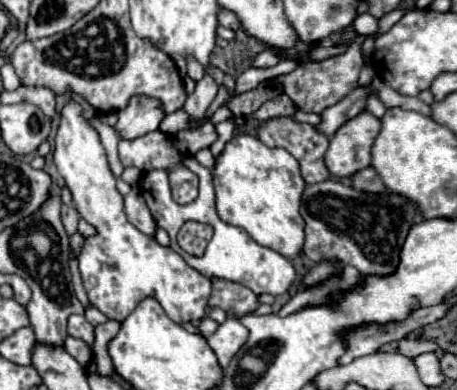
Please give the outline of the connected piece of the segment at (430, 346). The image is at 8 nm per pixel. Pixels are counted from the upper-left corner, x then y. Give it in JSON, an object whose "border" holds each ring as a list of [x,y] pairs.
{"border":[[[402,338],[402,340],[396,340],[392,344],[384,344],[384,348],[380,348],[382,352],[400,352],[402,356],[408,356],[408,358],[416,358],[424,352],[434,352],[438,346],[430,340],[424,340],[424,338],[416,338],[416,340],[410,340],[410,338]]]}

